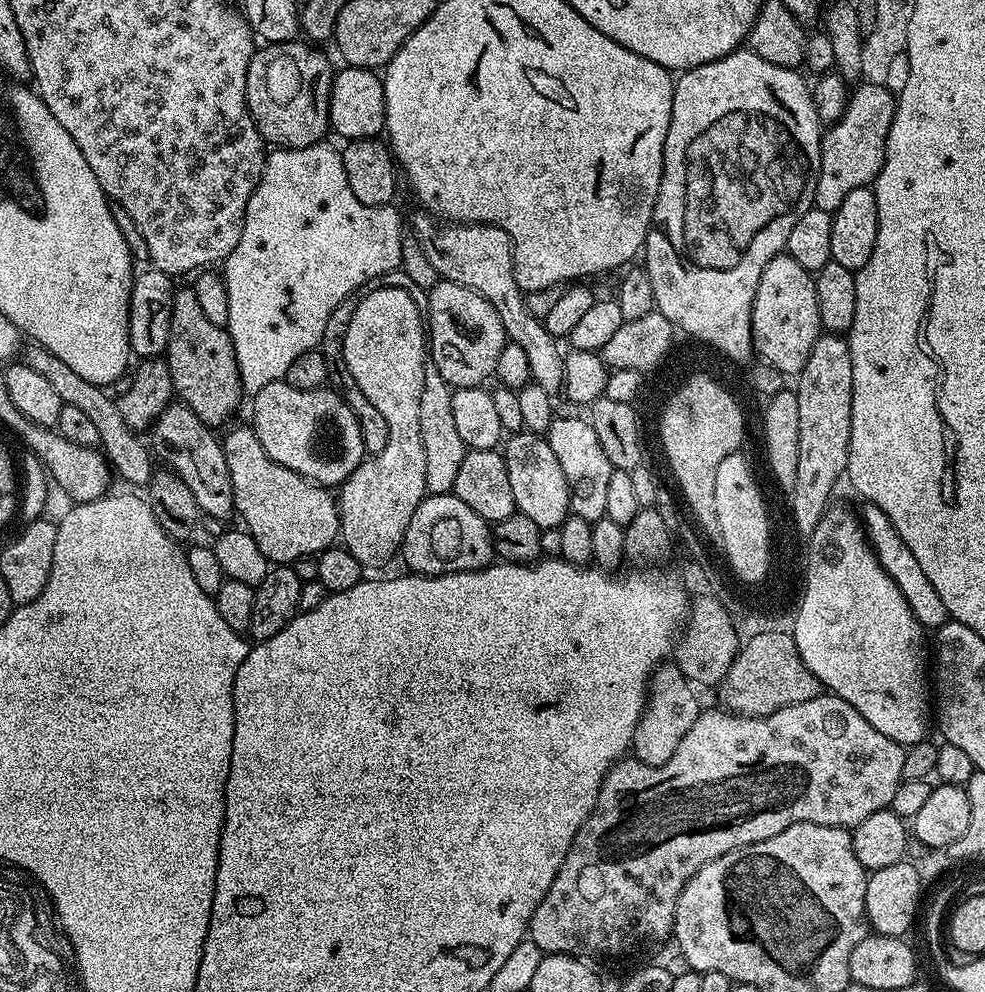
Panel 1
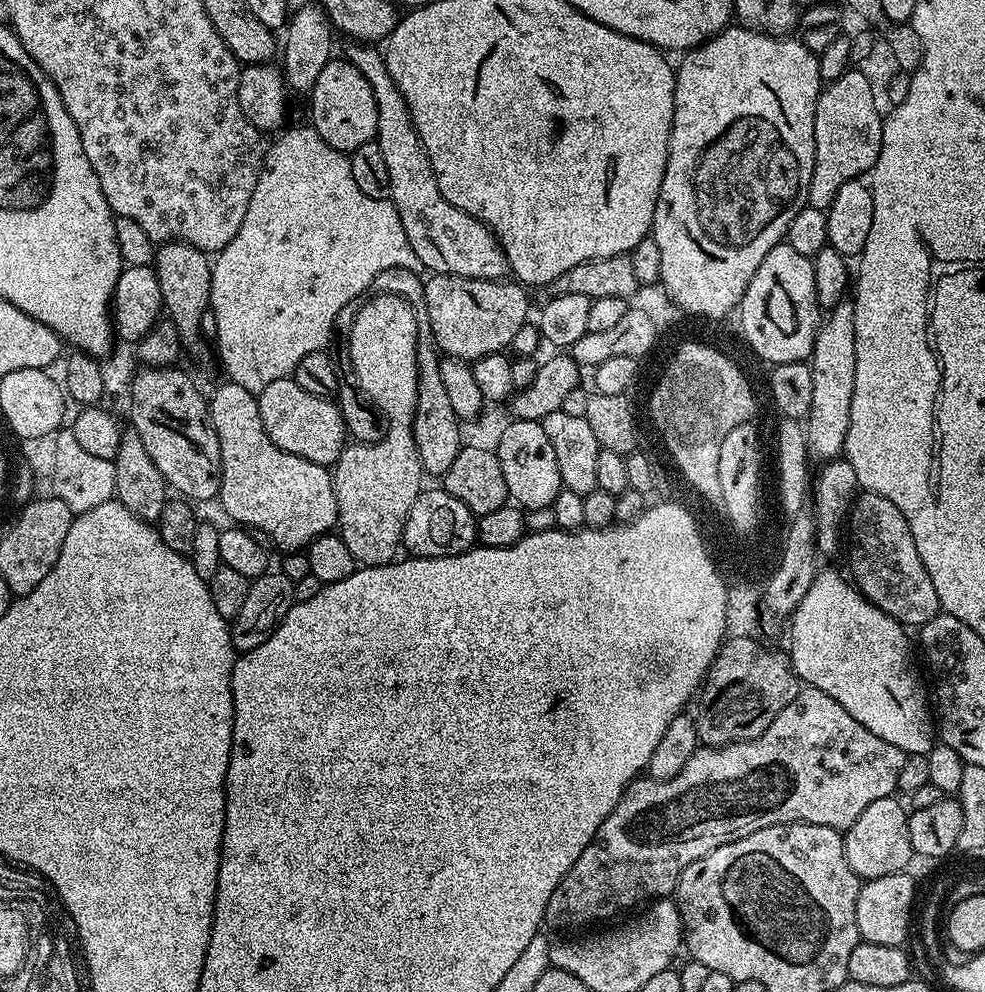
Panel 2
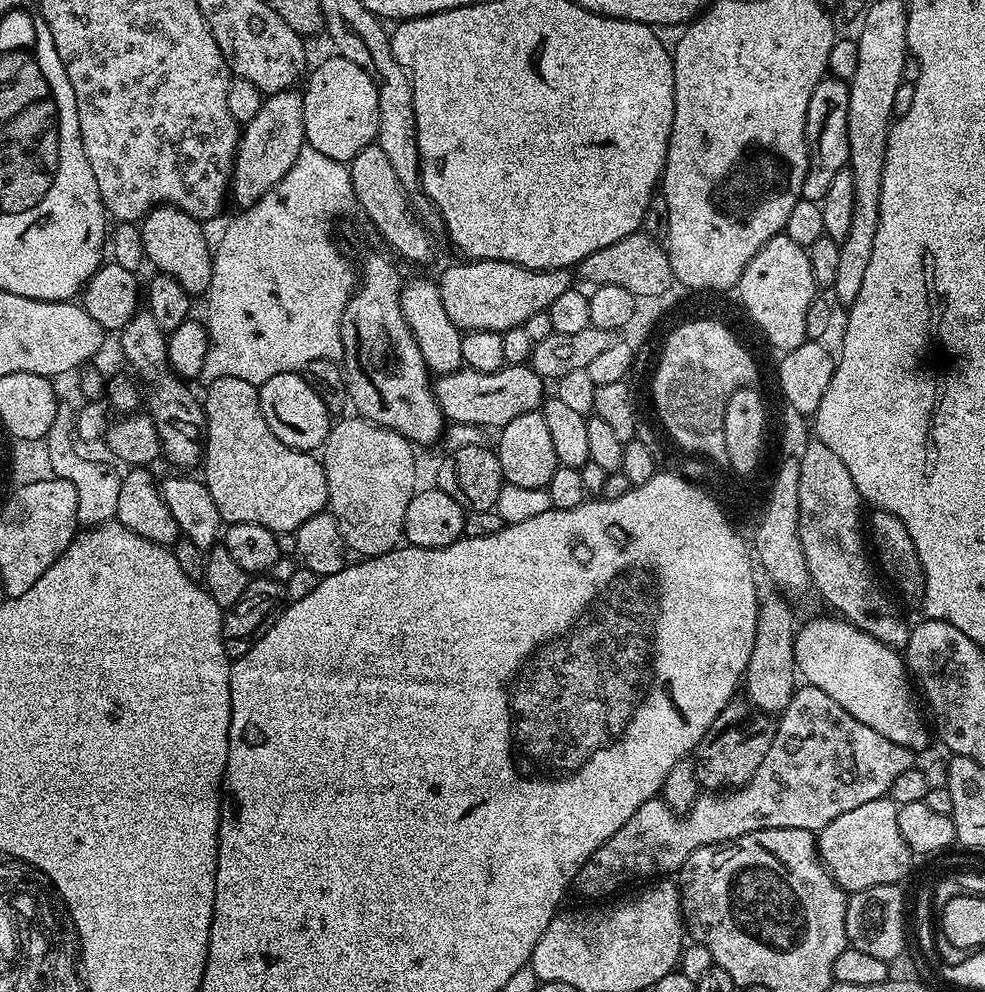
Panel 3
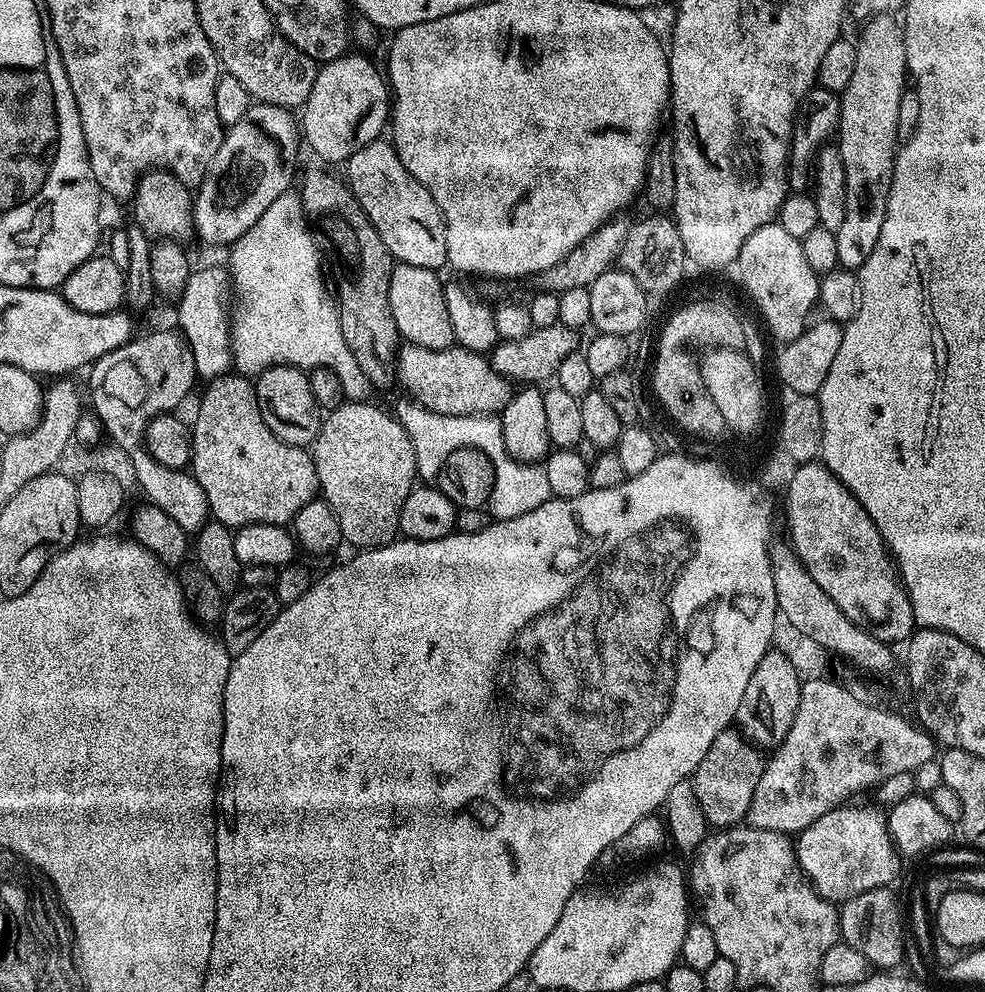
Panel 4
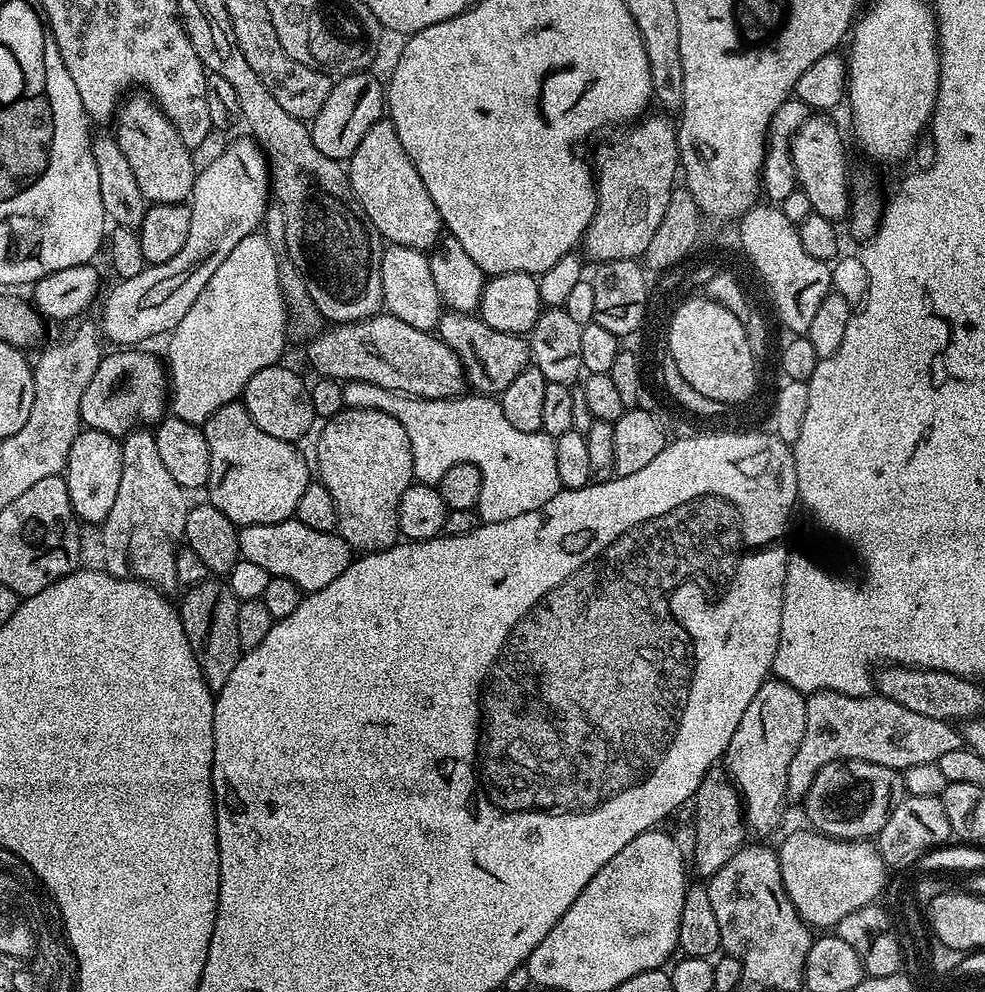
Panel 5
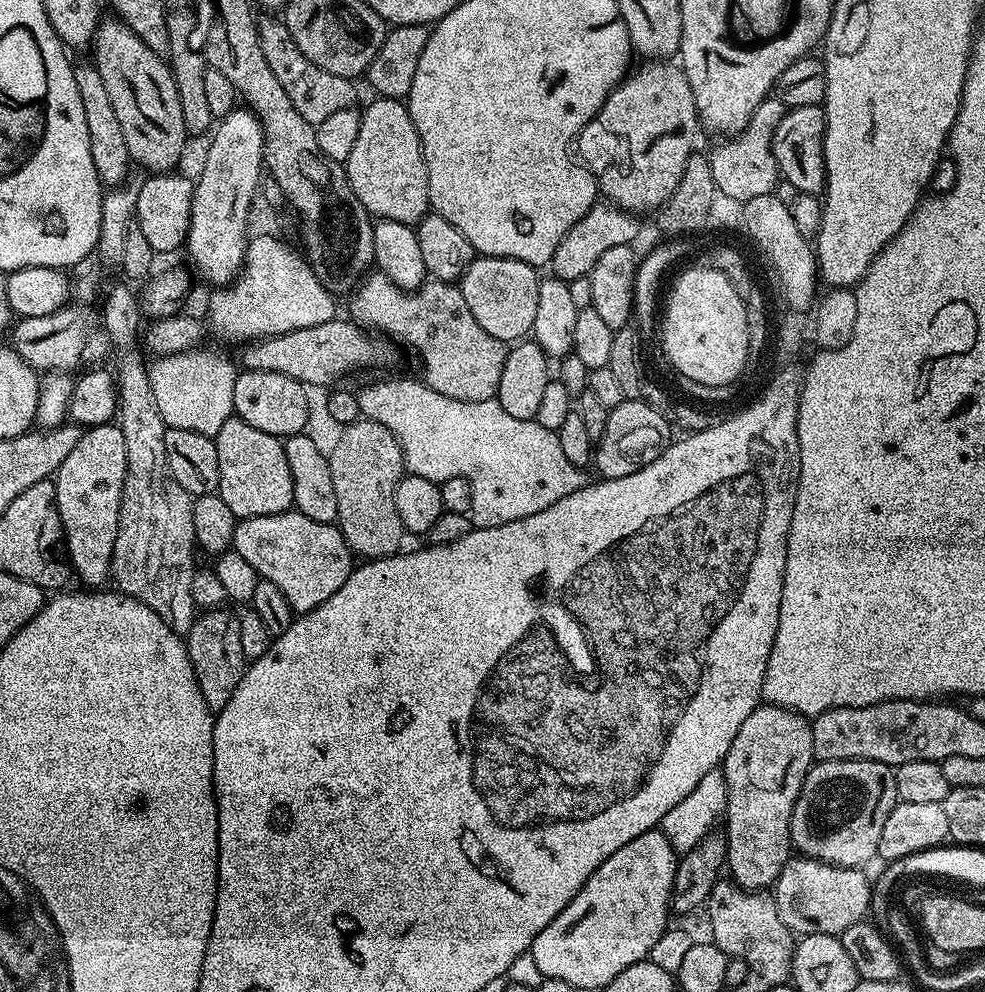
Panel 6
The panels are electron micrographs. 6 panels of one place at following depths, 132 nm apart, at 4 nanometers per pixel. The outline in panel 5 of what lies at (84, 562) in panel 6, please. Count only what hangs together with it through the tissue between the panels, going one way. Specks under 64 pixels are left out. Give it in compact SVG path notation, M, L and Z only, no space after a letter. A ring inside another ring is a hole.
M85 427L74 438L74 446L70 446L68 464L62 473L72 512L77 521L88 524L103 525L110 514L110 506L114 506L114 497L118 495L118 482L122 479L121 441L117 437L106 434L102 430Z

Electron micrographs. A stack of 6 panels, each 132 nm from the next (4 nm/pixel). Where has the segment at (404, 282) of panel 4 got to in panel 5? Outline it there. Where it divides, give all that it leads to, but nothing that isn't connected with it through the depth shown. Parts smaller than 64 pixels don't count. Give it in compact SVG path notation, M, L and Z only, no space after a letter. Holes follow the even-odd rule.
M388 244L380 259L380 269L387 315L406 322L406 326L414 326L414 330L432 332L439 325L442 305L438 286L434 286L434 277L430 275L427 255L418 248Z

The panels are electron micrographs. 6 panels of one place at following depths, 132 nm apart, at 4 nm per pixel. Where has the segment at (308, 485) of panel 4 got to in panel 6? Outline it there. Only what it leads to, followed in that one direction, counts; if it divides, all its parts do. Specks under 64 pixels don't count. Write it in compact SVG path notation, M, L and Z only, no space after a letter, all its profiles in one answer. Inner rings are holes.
M233 418L222 422L222 430L218 430L214 439L218 450L220 475L218 495L222 502L226 502L226 506L230 506L237 518L262 518L270 514L282 514L293 507L294 482L290 478L290 462L286 462L286 450L281 437L262 434L262 430L254 430L254 426L250 426L245 420Z

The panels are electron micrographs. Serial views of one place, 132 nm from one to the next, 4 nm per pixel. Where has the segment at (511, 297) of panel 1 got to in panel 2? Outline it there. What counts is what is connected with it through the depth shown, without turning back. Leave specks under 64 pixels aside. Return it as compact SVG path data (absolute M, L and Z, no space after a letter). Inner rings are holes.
M352 42L347 45L346 58L370 82L370 90L374 90L374 106L378 106L378 126L376 127L375 144L382 150L382 159L386 162L386 174L390 174L390 199L398 210L398 218L402 218L402 230L406 230L406 238L410 246L414 246L414 254L418 254L421 269L438 276L461 276L462 278L478 278L479 280L503 280L509 271L508 260L496 236L482 221L450 206L446 198L442 198L442 190L438 190L438 182L434 170L430 166L430 158L418 138L416 128L412 124L412 115L406 106L406 98L398 90L394 78L390 78L390 70L384 61L384 53L379 47Z

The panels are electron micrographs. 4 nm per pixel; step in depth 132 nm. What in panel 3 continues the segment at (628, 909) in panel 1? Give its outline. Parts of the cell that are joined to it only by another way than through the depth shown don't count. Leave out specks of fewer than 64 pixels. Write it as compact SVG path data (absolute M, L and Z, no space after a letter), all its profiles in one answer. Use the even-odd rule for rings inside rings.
M805 683L797 687L786 710L779 713L774 742L770 742L770 750L766 758L762 758L762 766L754 770L749 780L739 788L705 791L683 814L660 798L638 806L638 810L626 818L626 826L606 838L606 842L602 842L602 846L598 846L598 850L586 858L574 881L575 891L580 891L584 896L608 898L615 888L631 880L671 877L679 873L686 858L690 858L690 854L694 854L694 850L703 844L720 844L723 840L733 840L759 828L797 828L819 833L820 829L830 826L834 818L855 810L865 802L888 796L890 786L894 786L894 778L914 767L912 756L913 749L898 746L898 742L878 734L878 730L870 730L870 726L858 722L854 714L846 714L846 710L842 710L842 706L838 706L830 694L822 694L822 690Z

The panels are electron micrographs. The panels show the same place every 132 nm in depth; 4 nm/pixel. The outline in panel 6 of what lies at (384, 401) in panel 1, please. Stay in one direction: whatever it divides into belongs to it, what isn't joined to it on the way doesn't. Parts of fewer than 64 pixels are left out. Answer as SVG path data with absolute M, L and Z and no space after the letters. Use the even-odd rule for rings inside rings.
M361 418L347 425L341 432L344 433L341 434L340 441L333 446L332 452L330 448L328 456L330 478L334 478L334 494L338 497L336 524L344 535L344 541L357 557L380 560L383 556L395 556L401 551L403 544L400 543L406 539L404 527L398 518L398 510L394 506L394 490L400 479L406 475L400 444L389 428L373 420Z

